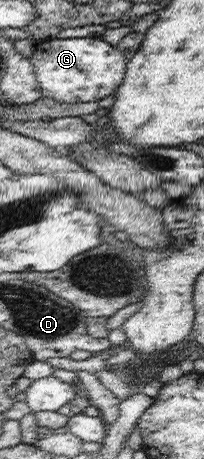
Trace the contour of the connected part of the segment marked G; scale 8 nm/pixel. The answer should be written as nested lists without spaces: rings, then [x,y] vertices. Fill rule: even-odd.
[[[102,36],[38,42],[32,61],[44,96],[69,104],[90,103],[115,95],[127,78],[130,63],[127,51],[109,44]]]

